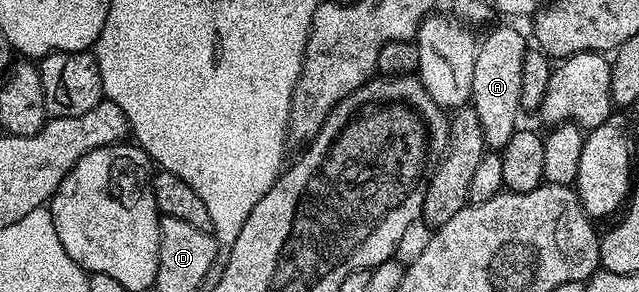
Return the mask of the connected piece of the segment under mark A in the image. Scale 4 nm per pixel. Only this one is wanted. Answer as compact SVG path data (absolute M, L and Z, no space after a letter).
M494 28L486 37L481 37L478 44L478 53L474 59L474 73L472 74L472 94L470 104L476 110L476 116L480 118L480 130L484 134L484 142L487 149L501 150L508 146L508 138L518 131L520 127L520 70L524 67L524 54L528 47L528 41L514 28Z

